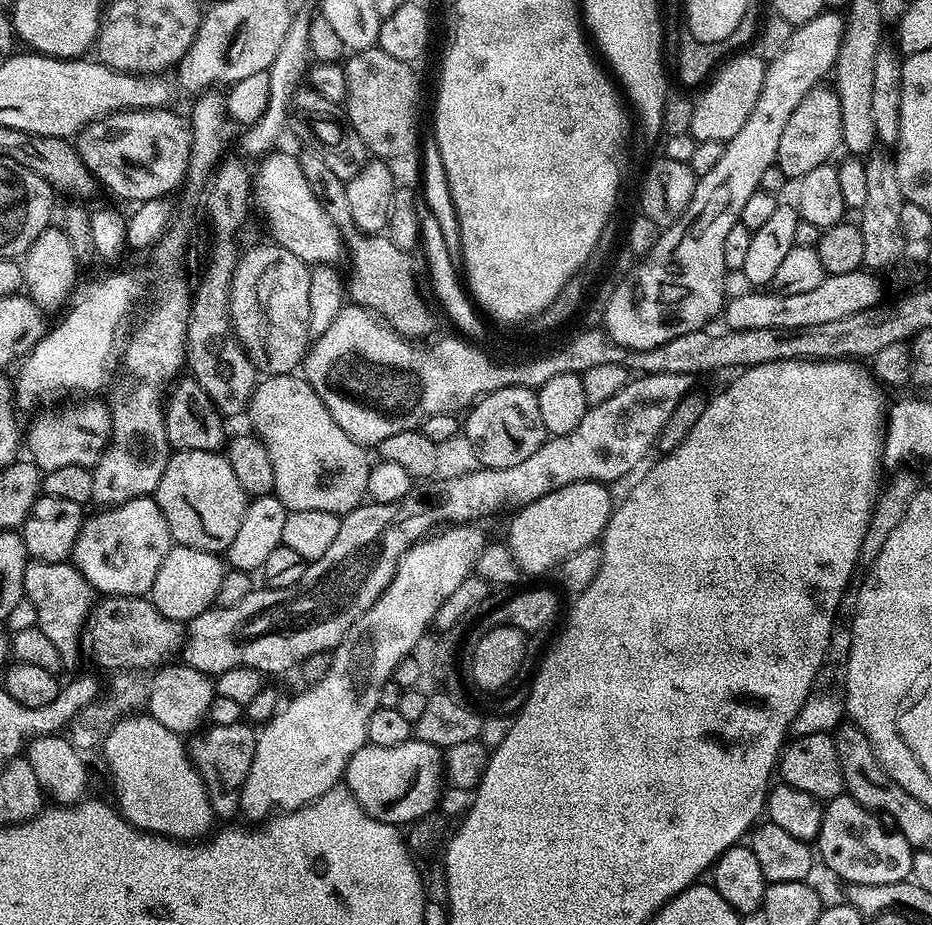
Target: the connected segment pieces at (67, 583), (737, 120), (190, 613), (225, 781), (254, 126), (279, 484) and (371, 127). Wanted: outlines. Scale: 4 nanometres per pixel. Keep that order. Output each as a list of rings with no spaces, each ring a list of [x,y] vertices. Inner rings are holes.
[[[29,562],[26,566],[26,578],[24,579],[24,595],[34,606],[36,611],[36,627],[58,646],[58,650],[65,654],[77,651],[80,633],[84,630],[84,622],[88,619],[94,603],[94,589],[88,584],[88,579],[81,574],[75,563],[65,562],[63,564],[42,564]]]
[[[759,54],[752,56],[736,56],[732,61],[721,63],[718,71],[707,81],[704,93],[694,100],[694,118],[690,133],[695,140],[718,140],[727,142],[746,126],[746,118],[754,110],[758,102],[758,94],[762,94],[766,61]],[[720,72],[720,73],[719,73]],[[708,88],[708,89],[707,89]]]
[[[174,546],[166,558],[162,558],[162,566],[158,566],[158,578],[154,578],[150,593],[152,604],[166,618],[181,622],[192,620],[216,604],[218,586],[222,586],[225,571],[225,561],[217,553]]]
[[[244,722],[230,726],[212,726],[209,727],[209,732],[201,731],[195,737],[197,740],[190,744],[192,765],[200,771],[204,785],[208,788],[212,811],[217,817],[237,815],[240,812],[240,788],[246,782],[257,738],[257,733],[251,732],[247,727],[252,729]]]
[[[297,13],[291,23],[288,24],[287,32],[284,40],[278,46],[278,52],[274,54],[274,62],[268,69],[268,77],[270,78],[270,90],[268,101],[262,110],[262,114],[257,120],[252,121],[243,129],[244,133],[240,136],[240,148],[245,152],[243,155],[263,157],[265,154],[273,151],[277,147],[276,139],[280,136],[280,131],[284,128],[288,116],[290,120],[290,105],[293,103],[294,97],[297,95],[296,87],[302,84],[303,76],[306,72],[306,63],[304,59],[309,59],[309,22],[311,17],[306,14]]]
[[[265,375],[257,383],[246,412],[252,415],[251,431],[266,446],[270,466],[274,466],[272,491],[289,512],[326,510],[343,517],[365,503],[370,467],[365,445],[350,438],[330,418],[330,410],[303,375]]]
[[[373,46],[370,48],[361,48],[359,50],[353,51],[352,56],[348,61],[345,59],[343,61],[342,67],[344,70],[344,77],[346,78],[346,115],[348,118],[348,123],[354,126],[354,130],[362,138],[362,142],[368,147],[369,153],[376,158],[389,158],[388,156],[404,156],[412,147],[414,149],[418,144],[418,134],[416,138],[416,103],[420,100],[420,84],[416,81],[416,72],[411,63],[407,60],[399,60],[394,58],[390,54],[386,54],[386,50],[382,50],[379,46]]]

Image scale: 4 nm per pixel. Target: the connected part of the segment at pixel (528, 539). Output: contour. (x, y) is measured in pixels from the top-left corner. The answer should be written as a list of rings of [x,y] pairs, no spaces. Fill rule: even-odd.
[[[583,480],[562,486],[562,490],[554,490],[534,502],[523,505],[520,512],[512,520],[512,525],[508,528],[506,543],[514,558],[518,562],[521,573],[532,576],[540,576],[543,572],[559,569],[560,563],[570,554],[582,550],[586,546],[597,543],[603,537],[604,528],[608,524],[609,518],[614,511],[614,499],[608,493],[609,485],[598,480]]]

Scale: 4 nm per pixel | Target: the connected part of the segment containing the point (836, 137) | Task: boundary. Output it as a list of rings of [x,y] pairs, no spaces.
[[[815,86],[798,102],[794,114],[786,122],[786,130],[782,130],[782,138],[778,138],[775,165],[780,167],[787,178],[799,178],[811,168],[827,161],[835,148],[841,147],[839,102],[831,87]]]

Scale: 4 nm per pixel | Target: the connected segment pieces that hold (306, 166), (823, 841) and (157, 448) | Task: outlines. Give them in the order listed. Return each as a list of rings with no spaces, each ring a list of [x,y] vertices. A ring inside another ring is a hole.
[[[319,151],[299,153],[302,174],[306,174],[306,182],[310,182],[310,190],[322,202],[326,214],[340,227],[347,251],[352,252],[352,281],[346,284],[353,304],[369,308],[378,316],[385,318],[398,332],[416,334],[432,327],[436,320],[416,285],[416,272],[412,269],[413,257],[407,252],[398,250],[387,234],[369,234],[360,231],[350,218],[350,202],[346,198],[346,182],[326,166]]]
[[[841,794],[823,805],[824,817],[820,834],[814,844],[818,849],[818,856],[824,859],[824,864],[836,876],[848,880],[849,885],[865,884],[866,886],[882,886],[883,884],[898,884],[907,881],[912,875],[913,848],[902,834],[895,830],[886,829],[880,825],[881,817],[862,807],[858,801],[847,794]]]
[[[136,396],[132,404],[113,403],[111,409],[112,438],[92,469],[92,498],[97,505],[100,503],[100,506],[115,506],[130,502],[139,496],[152,496],[170,455],[164,409],[159,403],[152,404],[148,396]]]

